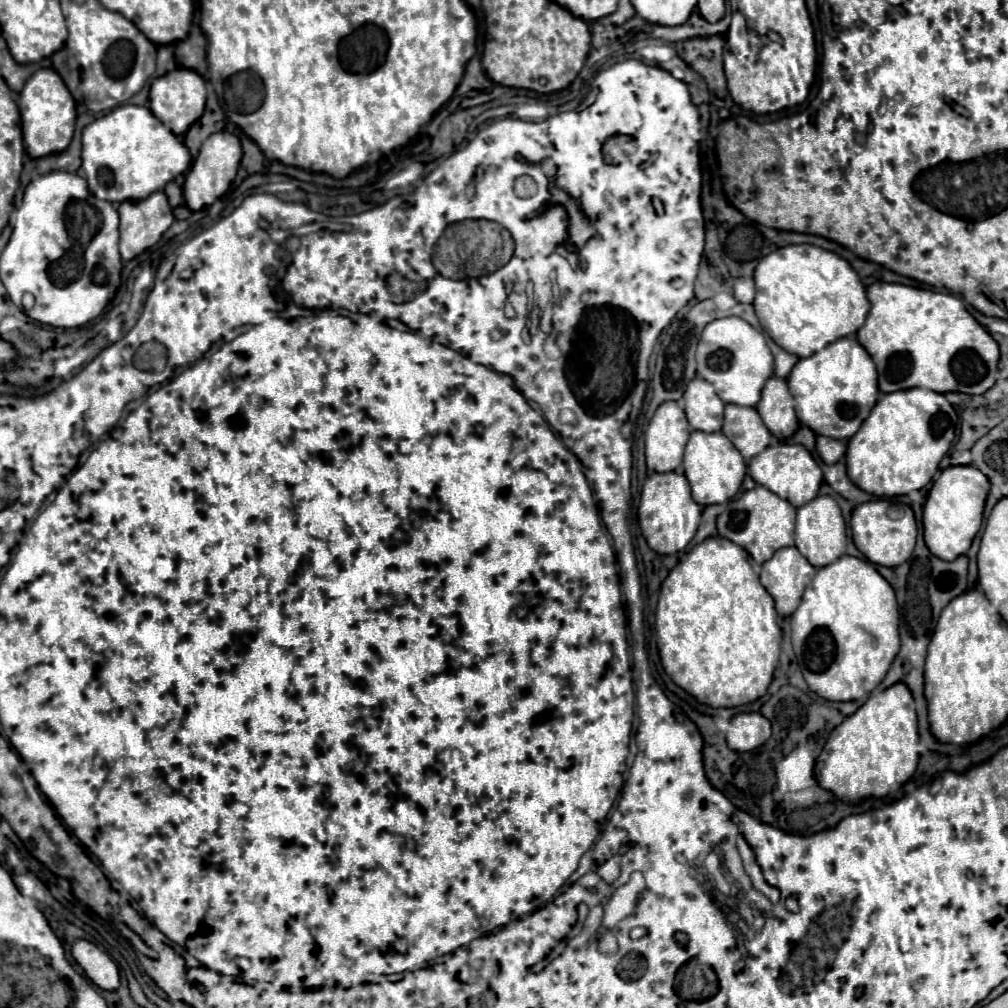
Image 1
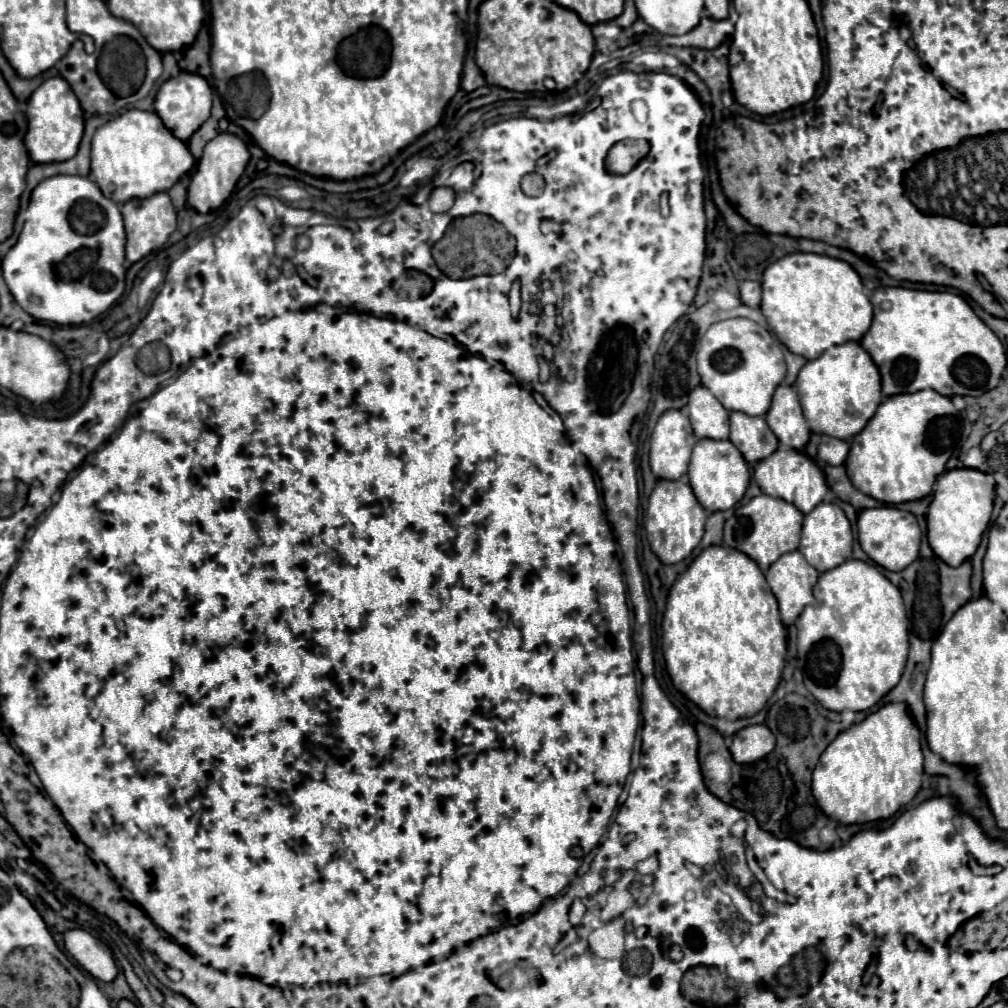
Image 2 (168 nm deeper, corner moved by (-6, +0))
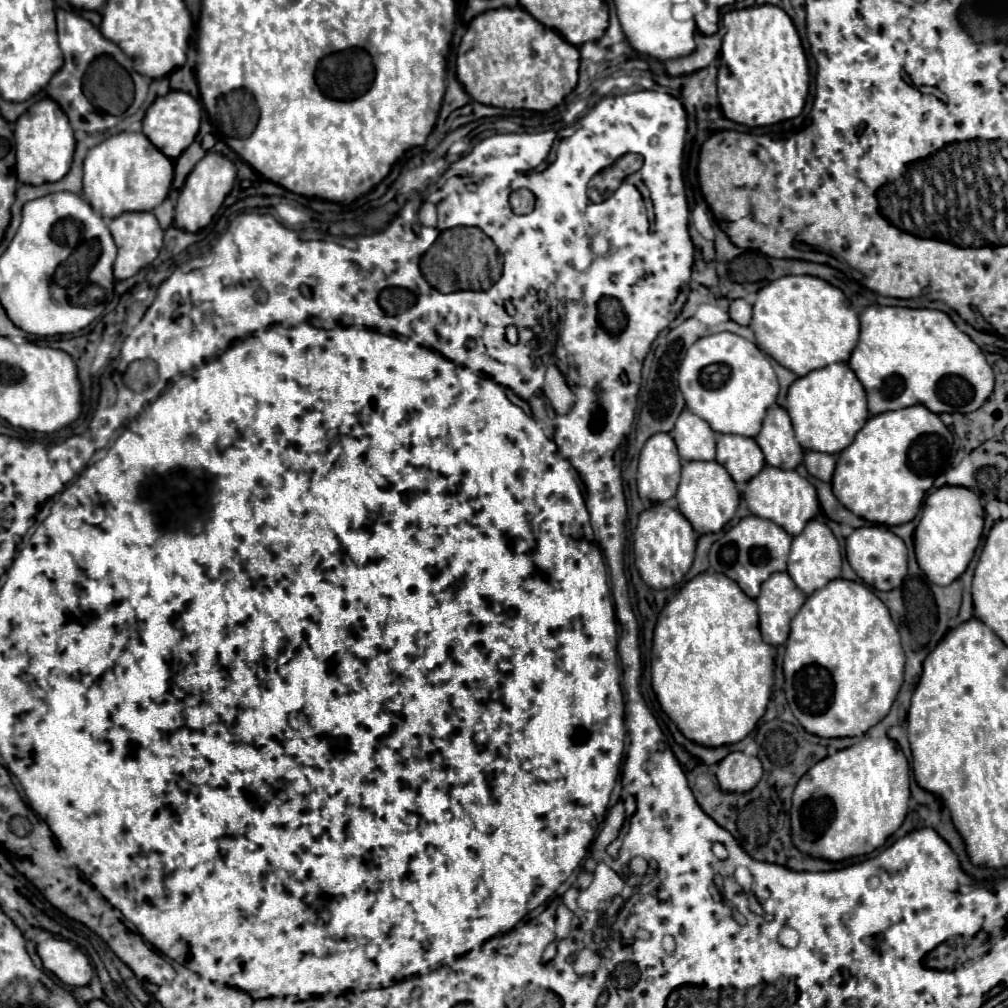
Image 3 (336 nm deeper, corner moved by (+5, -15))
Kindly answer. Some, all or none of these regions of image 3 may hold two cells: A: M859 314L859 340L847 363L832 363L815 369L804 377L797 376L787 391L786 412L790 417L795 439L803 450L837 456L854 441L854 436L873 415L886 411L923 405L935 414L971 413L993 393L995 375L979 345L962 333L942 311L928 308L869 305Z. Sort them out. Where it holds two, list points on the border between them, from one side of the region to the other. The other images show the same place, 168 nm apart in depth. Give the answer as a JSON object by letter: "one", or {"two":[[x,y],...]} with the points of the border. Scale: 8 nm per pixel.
{"A":{"two":[[847,363],[847,366],[863,387],[867,410],[871,415]]}}

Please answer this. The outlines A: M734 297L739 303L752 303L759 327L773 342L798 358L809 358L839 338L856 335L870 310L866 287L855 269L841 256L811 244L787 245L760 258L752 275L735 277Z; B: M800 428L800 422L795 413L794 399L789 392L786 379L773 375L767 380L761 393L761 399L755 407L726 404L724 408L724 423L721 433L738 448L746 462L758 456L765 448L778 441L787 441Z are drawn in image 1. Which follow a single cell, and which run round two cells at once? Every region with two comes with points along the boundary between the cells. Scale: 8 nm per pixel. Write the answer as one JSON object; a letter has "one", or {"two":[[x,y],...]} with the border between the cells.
{"A":{"two":[[752,274],[755,288],[752,302]]},"B":{"two":[[753,407],[764,424],[775,441]]}}

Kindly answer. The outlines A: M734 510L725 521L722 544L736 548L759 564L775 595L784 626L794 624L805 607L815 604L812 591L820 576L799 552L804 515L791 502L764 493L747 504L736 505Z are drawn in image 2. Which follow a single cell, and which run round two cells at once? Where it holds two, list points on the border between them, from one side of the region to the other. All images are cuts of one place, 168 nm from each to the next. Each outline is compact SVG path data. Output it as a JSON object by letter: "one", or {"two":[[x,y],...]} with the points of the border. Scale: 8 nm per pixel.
{"A":{"two":[[798,549],[783,553],[766,570],[766,573]]}}

